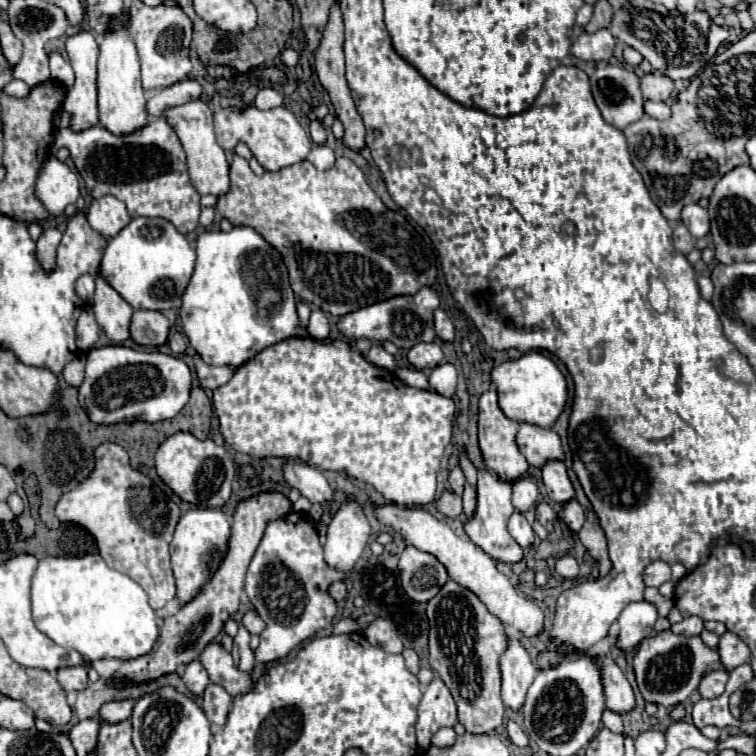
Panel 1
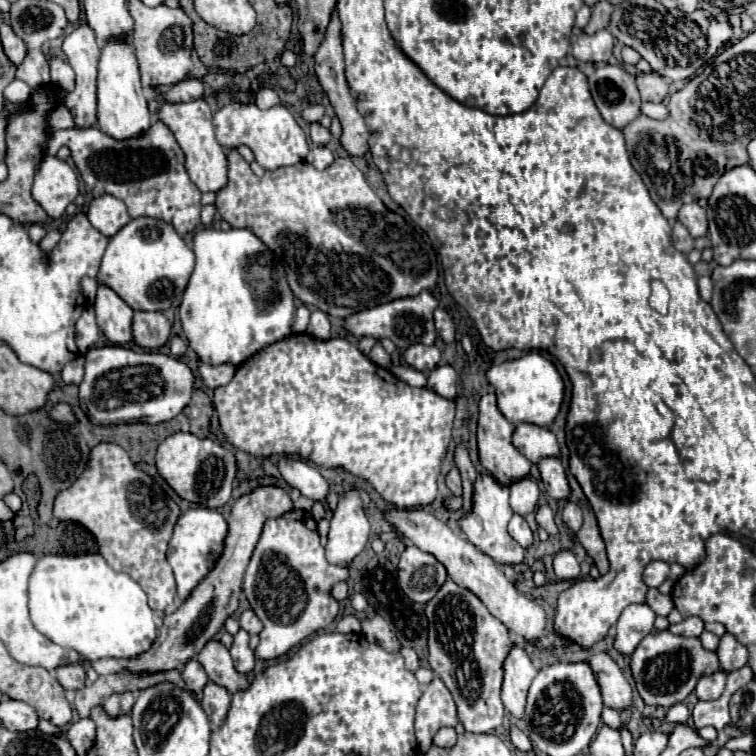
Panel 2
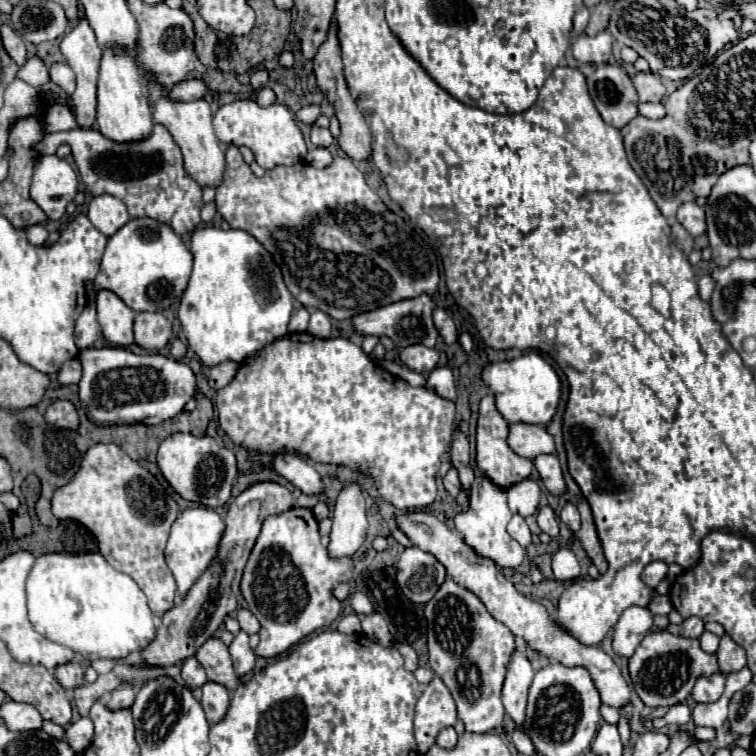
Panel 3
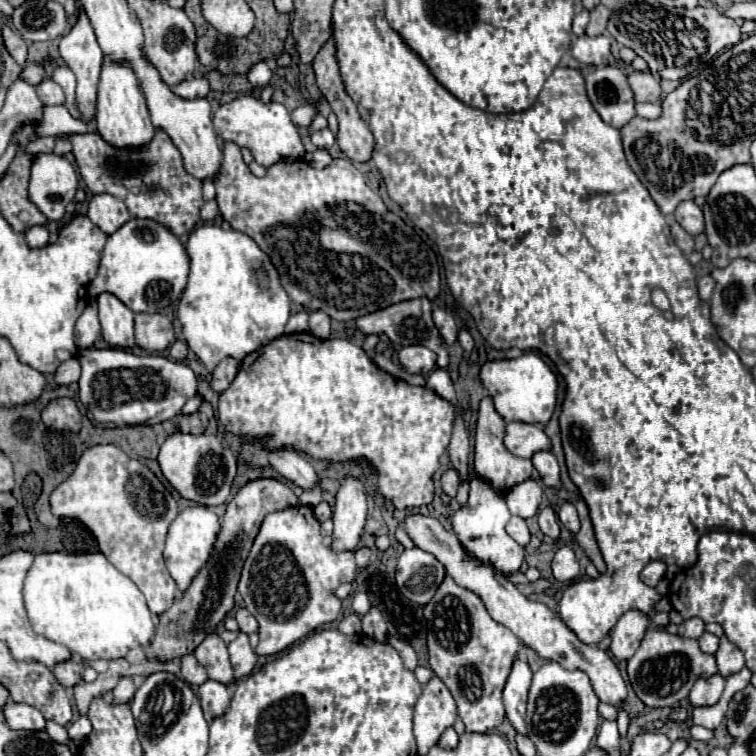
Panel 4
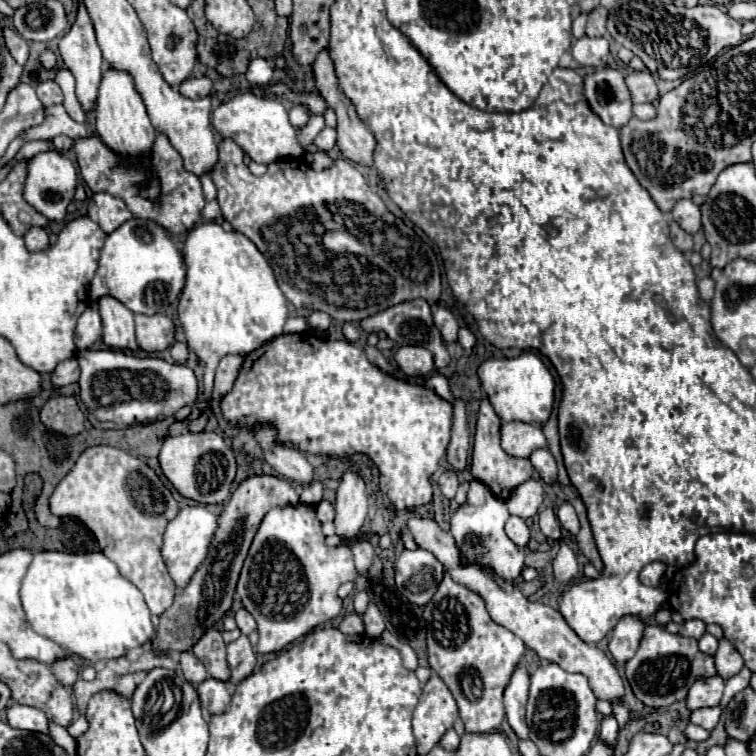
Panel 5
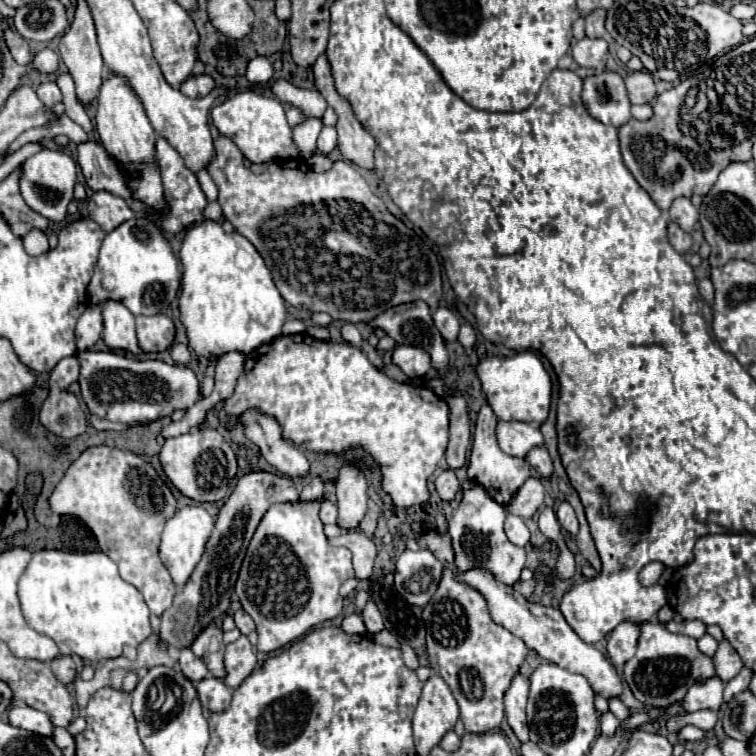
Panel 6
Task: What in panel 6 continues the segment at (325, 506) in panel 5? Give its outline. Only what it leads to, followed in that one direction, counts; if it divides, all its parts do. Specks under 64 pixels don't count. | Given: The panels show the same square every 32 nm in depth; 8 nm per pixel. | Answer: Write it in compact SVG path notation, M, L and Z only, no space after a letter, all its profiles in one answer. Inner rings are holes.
M326 500L326 502L322 504L320 516L322 516L322 522L324 522L324 524L336 524L336 522L338 522L338 510L336 510L336 504L332 504L332 502Z

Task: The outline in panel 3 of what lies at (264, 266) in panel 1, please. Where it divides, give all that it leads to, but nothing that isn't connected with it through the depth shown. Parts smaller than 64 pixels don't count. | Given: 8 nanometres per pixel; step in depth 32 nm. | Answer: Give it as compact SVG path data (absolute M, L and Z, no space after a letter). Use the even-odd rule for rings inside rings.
M214 226L198 228L192 232L190 252L194 256L194 266L190 282L180 300L178 318L182 322L182 332L188 346L196 352L204 366L212 368L224 360L242 362L246 356L288 334L286 326L292 316L292 296L286 290L282 274L272 262L272 256L248 232L222 230Z

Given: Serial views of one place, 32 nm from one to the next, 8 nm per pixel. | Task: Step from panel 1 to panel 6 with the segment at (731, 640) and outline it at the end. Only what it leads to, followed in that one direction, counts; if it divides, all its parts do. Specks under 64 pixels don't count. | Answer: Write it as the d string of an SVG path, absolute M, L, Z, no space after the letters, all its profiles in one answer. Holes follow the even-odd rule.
M722 640L718 646L718 652L714 654L714 668L716 668L716 676L722 682L732 680L740 670L742 670L742 660L738 656L738 652L730 646L728 640Z

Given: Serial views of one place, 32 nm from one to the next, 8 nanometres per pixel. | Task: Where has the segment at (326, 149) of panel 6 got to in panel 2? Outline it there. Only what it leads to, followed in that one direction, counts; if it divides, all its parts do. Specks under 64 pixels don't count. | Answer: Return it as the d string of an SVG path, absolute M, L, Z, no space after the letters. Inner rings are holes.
M312 124L312 130L314 130L314 136L312 138L316 138L316 140L312 140L316 146L326 146L326 144L330 144L330 140L332 140L332 136L330 136L330 130L328 128L322 128L320 124Z

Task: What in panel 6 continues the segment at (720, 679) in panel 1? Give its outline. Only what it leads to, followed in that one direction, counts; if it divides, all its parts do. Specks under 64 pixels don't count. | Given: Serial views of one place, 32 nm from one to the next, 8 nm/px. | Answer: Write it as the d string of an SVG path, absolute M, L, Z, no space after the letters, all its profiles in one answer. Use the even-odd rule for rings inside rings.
M718 676L714 678L708 678L708 680L700 680L696 682L686 698L682 700L682 708L686 712L696 712L696 710L720 710L722 706L722 690L724 690L724 684Z

